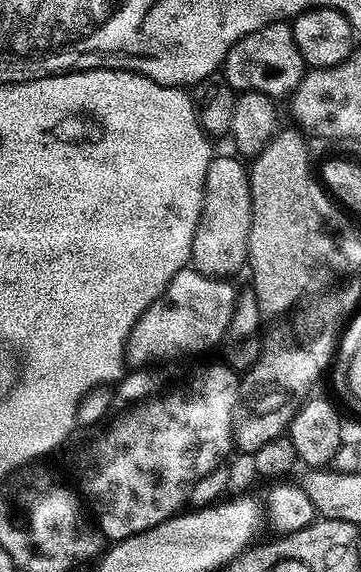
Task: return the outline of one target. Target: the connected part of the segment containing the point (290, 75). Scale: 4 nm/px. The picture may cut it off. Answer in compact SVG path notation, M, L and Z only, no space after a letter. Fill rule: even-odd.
M284 21L244 35L244 39L230 48L221 68L231 89L243 93L263 93L275 99L289 98L307 71L306 60L300 55L300 47L296 47L294 30Z

